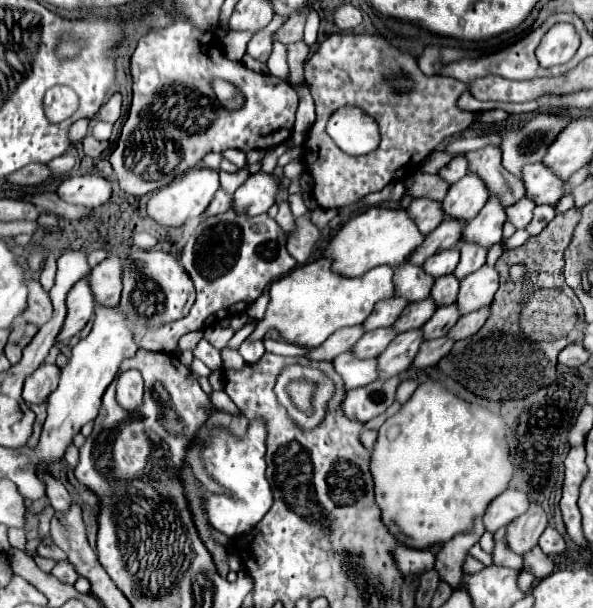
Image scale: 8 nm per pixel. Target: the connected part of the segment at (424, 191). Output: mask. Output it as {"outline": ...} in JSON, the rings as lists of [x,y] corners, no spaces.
{"outline":[[[417,171],[413,185],[407,189],[405,195],[413,197],[413,199],[415,197],[427,197],[433,201],[441,201],[443,193],[447,193],[447,189],[449,189],[449,185],[445,181],[439,181],[439,177]]]}

